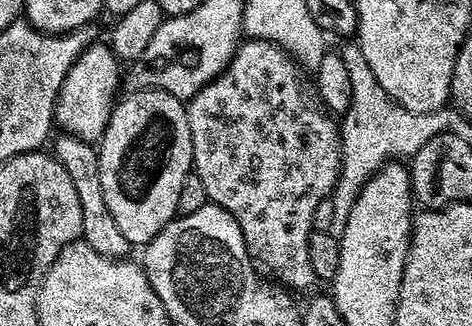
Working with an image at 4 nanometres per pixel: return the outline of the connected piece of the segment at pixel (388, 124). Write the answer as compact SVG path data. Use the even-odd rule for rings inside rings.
M355 40L342 41L338 47L340 57L346 63L351 81L351 106L342 113L339 122L341 134L341 168L336 186L333 188L334 222L329 231L341 239L344 227L350 217L351 206L374 172L394 158L411 158L431 138L450 129L452 113L448 109L439 111L411 111L393 99L372 73L363 50ZM342 120L342 121L341 121ZM405 156L405 157L401 157Z

